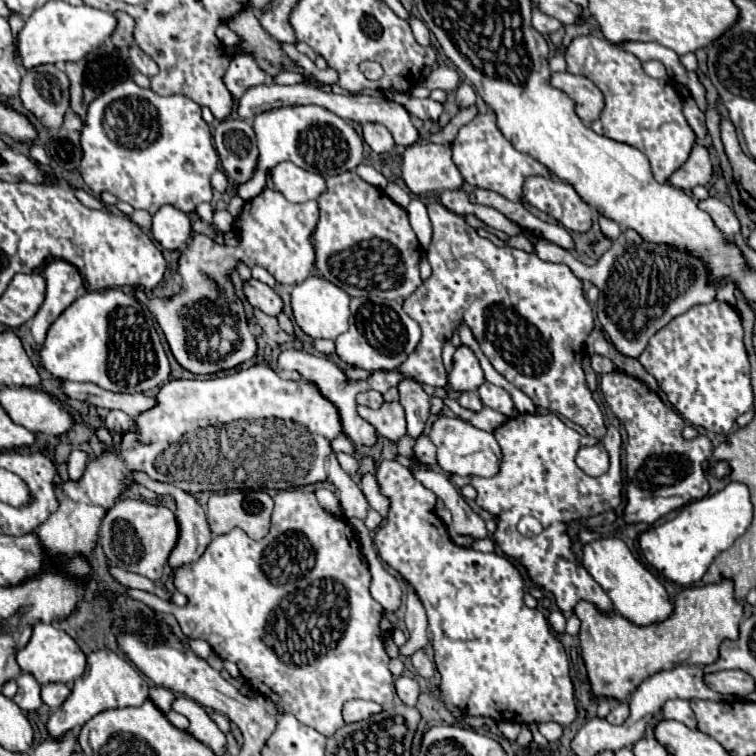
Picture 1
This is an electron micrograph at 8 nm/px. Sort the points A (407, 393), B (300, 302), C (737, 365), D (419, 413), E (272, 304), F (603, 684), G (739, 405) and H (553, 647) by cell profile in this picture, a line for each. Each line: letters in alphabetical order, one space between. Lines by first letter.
A D
B
C G
E
F
H

